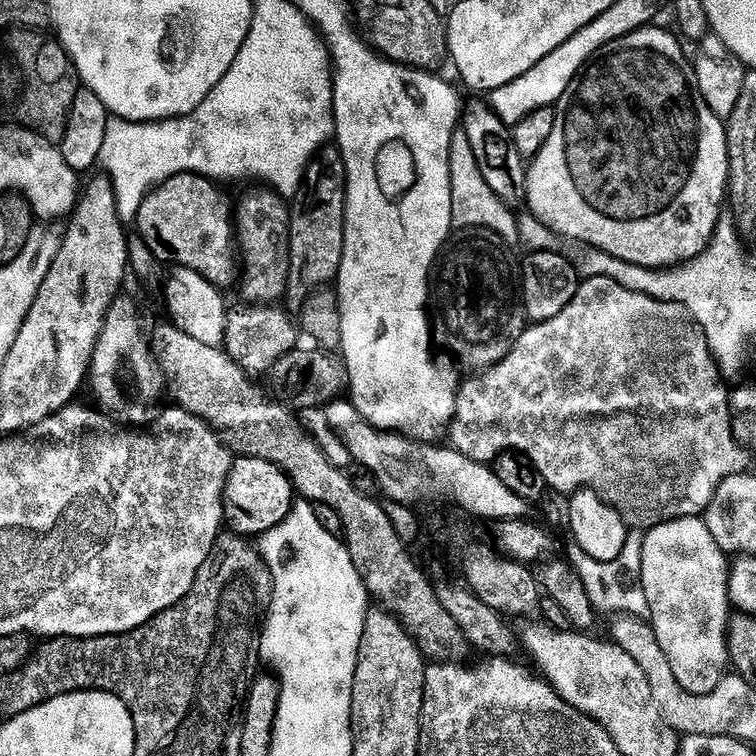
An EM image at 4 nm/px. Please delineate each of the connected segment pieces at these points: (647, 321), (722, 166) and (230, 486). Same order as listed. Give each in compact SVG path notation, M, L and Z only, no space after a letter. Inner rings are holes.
M589 276L581 283L578 294L570 302L570 306L566 306L566 310L562 310L562 314L549 320L539 321L539 323L540 330L538 330L538 322L531 325L532 334L528 336L526 346L522 346L522 356L516 356L522 360L516 360L516 362L522 366L540 364L538 352L542 348L548 348L552 342L556 342L558 348L554 352L554 368L560 372L568 372L566 378L572 380L572 386L570 384L562 386L562 390L560 388L496 388L496 386L526 386L524 380L520 380L524 376L506 376L500 363L493 368L483 369L479 374L469 375L472 377L465 384L459 385L456 394L456 411L452 413L450 423L451 447L461 452L466 458L472 459L475 463L491 465L504 453L519 454L526 458L527 463L542 476L552 492L568 492L567 494L575 494L581 490L593 492L602 502L606 502L606 506L615 510L632 530L649 530L672 520L703 517L707 508L711 506L715 492L723 480L732 475L742 475L749 471L748 448L737 441L732 433L733 414L729 404L730 388L720 384L721 365L713 356L712 348L708 345L704 331L700 329L696 319L683 306L655 300L653 296L647 296L634 290L626 290L626 286L618 286L618 282L605 276ZM562 402L566 402L566 404L582 402L582 406L586 406L586 408L562 408L562 406L566 406Z
M657 26L640 28L629 36L618 38L610 42L583 68L570 82L566 94L554 105L556 121L554 130L550 134L546 146L534 157L528 168L528 194L527 207L532 207L532 212L537 221L545 229L553 228L572 240L581 240L584 246L592 250L599 250L625 260L627 264L636 264L645 270L668 270L673 266L683 266L689 261L703 255L716 235L716 229L721 223L720 203L725 203L728 187L728 143L724 133L725 121L719 120L712 113L710 106L702 98L696 85L696 69L693 61L684 57L684 48L679 39L663 32Z
M241 456L233 459L223 497L227 527L245 538L259 538L288 517L294 503L294 489L288 474L277 464Z

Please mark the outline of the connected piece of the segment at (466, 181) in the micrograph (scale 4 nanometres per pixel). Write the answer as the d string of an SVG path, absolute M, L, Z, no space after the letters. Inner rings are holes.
M457 130L452 136L450 142L450 158L448 159L450 166L450 194L452 195L452 222L457 229L466 228L485 228L494 233L498 238L502 238L505 244L515 246L521 243L522 228L518 223L516 225L517 216L509 209L496 194L494 190L490 190L490 186L486 186L486 178L482 178L482 170L478 170L478 161L474 158L474 149L470 146L470 138L466 138L466 134L462 130Z

